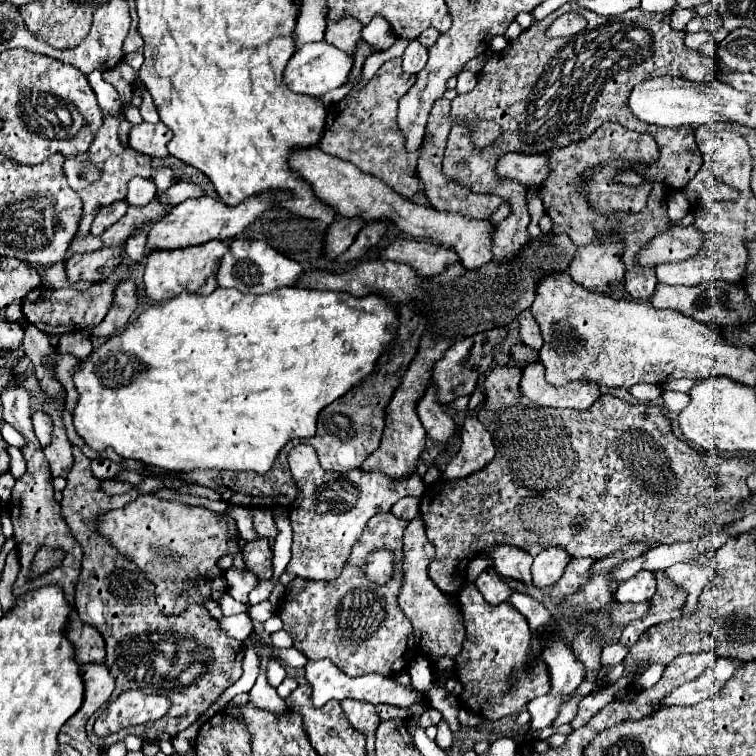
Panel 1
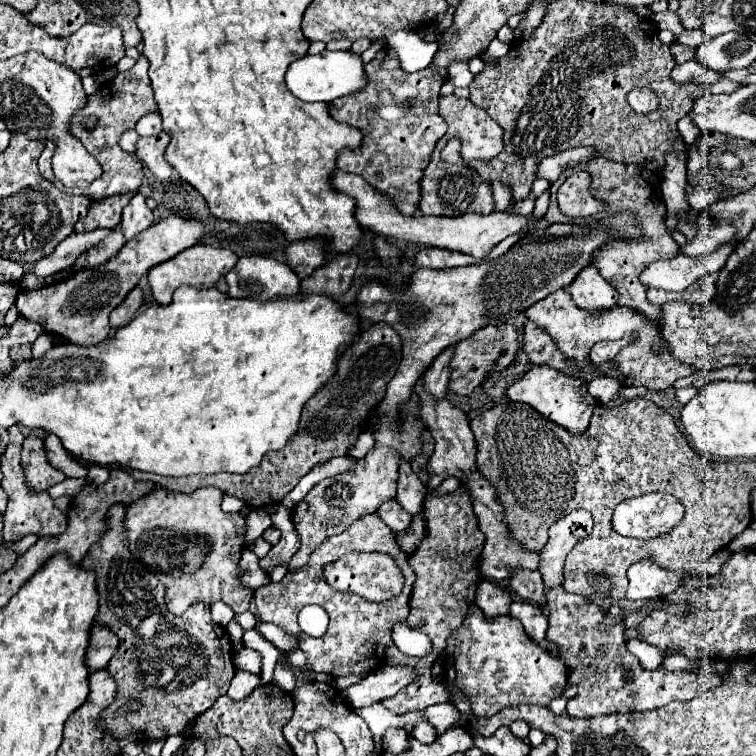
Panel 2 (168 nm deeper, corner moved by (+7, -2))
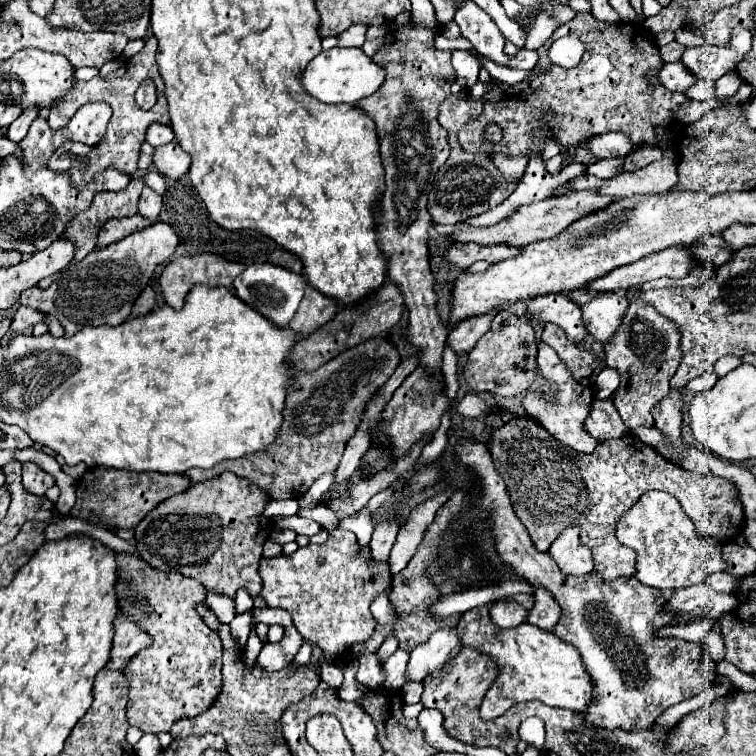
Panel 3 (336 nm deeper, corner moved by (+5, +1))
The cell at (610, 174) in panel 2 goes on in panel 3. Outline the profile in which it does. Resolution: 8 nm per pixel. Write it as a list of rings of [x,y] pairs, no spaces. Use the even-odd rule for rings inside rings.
[[[631,287],[625,295],[629,301],[627,313],[623,315],[623,321],[615,331],[615,337],[611,337],[607,345],[603,345],[605,365],[617,369],[621,375],[621,383],[619,389],[615,391],[613,401],[625,425],[629,429],[641,425],[653,427],[655,419],[651,417],[651,409],[671,391],[669,379],[673,377],[681,361],[681,349],[679,349],[681,335],[679,327],[673,321],[659,315],[655,307],[643,303],[637,287]]]

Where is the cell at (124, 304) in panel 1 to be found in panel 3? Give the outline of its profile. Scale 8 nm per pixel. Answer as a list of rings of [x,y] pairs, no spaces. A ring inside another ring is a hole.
[[[147,287],[135,301],[133,305],[133,311],[131,311],[131,317],[139,317],[139,315],[147,315],[151,311],[151,307],[155,305],[155,293],[151,287]]]

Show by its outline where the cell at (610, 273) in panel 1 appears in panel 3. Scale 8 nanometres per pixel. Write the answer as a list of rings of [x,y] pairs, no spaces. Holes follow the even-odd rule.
[[[587,289],[587,293],[591,293],[591,301],[587,301],[587,305],[581,305],[583,325],[589,331],[589,335],[593,335],[599,343],[607,343],[609,337],[617,331],[621,317],[627,309],[625,293],[623,291],[591,291],[591,289]]]

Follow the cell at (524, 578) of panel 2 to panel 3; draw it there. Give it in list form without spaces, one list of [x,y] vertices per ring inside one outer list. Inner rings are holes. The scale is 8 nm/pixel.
[[[535,587],[535,605],[529,611],[527,621],[545,631],[551,631],[557,625],[559,617],[561,617],[561,609],[557,601],[551,597],[551,593],[547,593],[547,589],[543,587]]]

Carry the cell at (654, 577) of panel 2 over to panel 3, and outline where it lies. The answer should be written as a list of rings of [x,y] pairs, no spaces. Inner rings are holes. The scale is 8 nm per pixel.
[[[647,491],[639,501],[619,517],[615,525],[617,539],[635,549],[637,573],[635,577],[653,589],[681,589],[703,583],[711,573],[725,571],[721,559],[721,545],[711,539],[701,539],[693,521],[685,515],[679,501],[665,491]],[[675,585],[675,587],[663,587]]]

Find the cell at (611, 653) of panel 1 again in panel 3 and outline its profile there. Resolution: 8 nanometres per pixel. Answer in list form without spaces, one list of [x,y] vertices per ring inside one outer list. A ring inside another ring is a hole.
[[[703,619],[699,623],[679,623],[679,625],[667,625],[667,627],[659,627],[655,631],[657,637],[679,637],[685,639],[689,643],[699,643],[705,639],[707,631],[711,629],[713,619]]]

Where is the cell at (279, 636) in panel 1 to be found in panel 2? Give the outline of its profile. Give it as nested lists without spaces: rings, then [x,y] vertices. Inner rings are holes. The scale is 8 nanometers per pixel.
[[[301,650],[291,652],[291,654],[287,656],[287,660],[289,660],[289,664],[291,664],[295,670],[311,670],[311,666],[309,666],[309,662],[307,662],[307,656],[305,656]]]

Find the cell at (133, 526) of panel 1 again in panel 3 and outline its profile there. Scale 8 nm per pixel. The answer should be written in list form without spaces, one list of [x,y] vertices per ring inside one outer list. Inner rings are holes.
[[[225,471],[211,481],[195,483],[183,493],[161,501],[151,513],[147,513],[147,517],[143,517],[143,521],[135,527],[135,549],[151,567],[161,569],[165,573],[179,571],[185,577],[197,579],[217,595],[235,599],[237,591],[245,587],[247,593],[255,597],[263,589],[263,581],[259,577],[261,549],[273,529],[269,519],[261,517],[263,509],[267,507],[267,501],[267,493],[261,491],[257,485],[237,477],[235,473]]]

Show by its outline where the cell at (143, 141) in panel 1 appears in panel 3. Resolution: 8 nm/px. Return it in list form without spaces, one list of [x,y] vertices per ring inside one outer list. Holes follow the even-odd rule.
[[[171,141],[171,145],[161,145],[155,147],[153,151],[153,165],[157,167],[157,171],[169,179],[179,179],[181,175],[187,173],[189,165],[191,165],[191,157],[189,153],[185,153],[181,149],[181,145],[175,141]]]

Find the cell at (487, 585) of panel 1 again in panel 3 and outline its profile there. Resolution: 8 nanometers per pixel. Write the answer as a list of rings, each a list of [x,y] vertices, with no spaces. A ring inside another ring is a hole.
[[[503,599],[491,603],[491,609],[489,609],[493,623],[499,627],[517,627],[527,619],[527,613],[529,611],[523,609],[519,603],[503,601]]]

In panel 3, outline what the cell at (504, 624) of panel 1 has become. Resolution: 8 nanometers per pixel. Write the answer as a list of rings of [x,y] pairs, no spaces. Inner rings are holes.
[[[485,607],[463,613],[455,631],[463,647],[471,647],[495,659],[499,667],[499,679],[487,689],[483,697],[481,719],[495,719],[521,701],[543,701],[545,705],[563,707],[577,713],[587,711],[591,701],[591,681],[581,663],[581,655],[551,631],[539,629],[527,621],[515,629],[499,631],[491,623]]]

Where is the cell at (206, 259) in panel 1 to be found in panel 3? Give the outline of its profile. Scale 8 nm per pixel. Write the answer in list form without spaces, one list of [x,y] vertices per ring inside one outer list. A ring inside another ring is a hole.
[[[205,253],[199,257],[179,257],[169,263],[161,277],[159,285],[163,289],[163,297],[167,305],[181,309],[187,291],[195,285],[223,285],[227,289],[233,287],[233,279],[245,269],[243,263],[225,261],[213,253]]]

